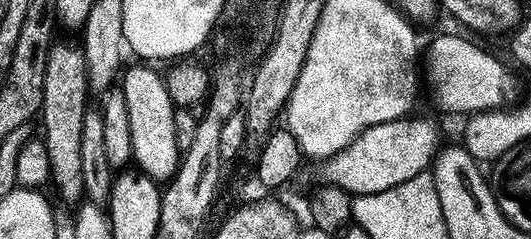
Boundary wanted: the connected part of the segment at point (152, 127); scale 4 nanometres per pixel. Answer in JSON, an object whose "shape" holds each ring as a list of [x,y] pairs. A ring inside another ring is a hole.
{"shape":[[[139,67],[143,68],[131,68],[129,70],[127,68],[121,80],[121,89],[125,94],[125,98],[128,100],[129,121],[132,126],[133,160],[137,165],[138,171],[143,172],[151,180],[156,182],[170,182],[174,180],[176,174],[178,174],[181,163],[181,151],[178,148],[176,127],[174,125],[174,114],[177,107],[170,100],[166,79],[164,79],[162,75],[158,76],[158,74],[151,69],[154,67]]]}

